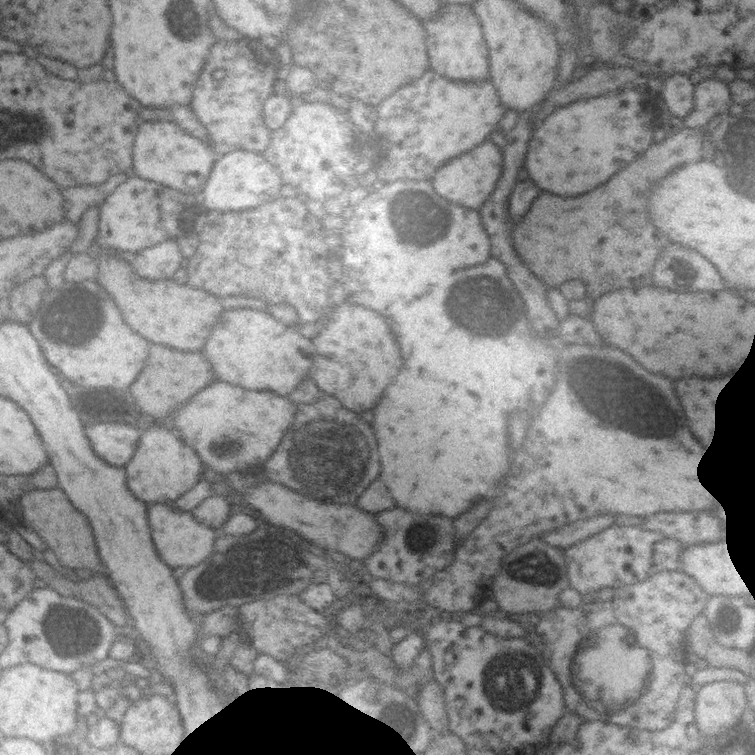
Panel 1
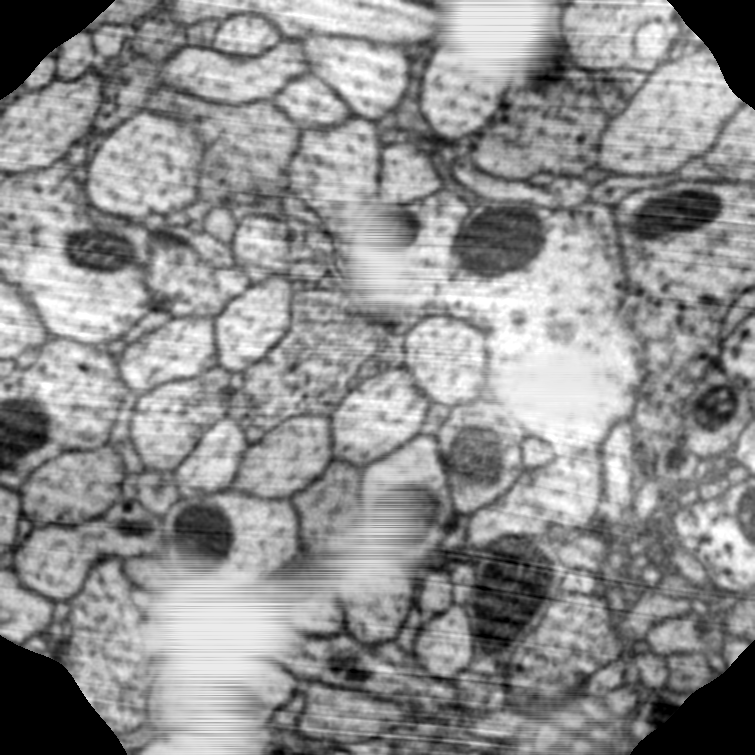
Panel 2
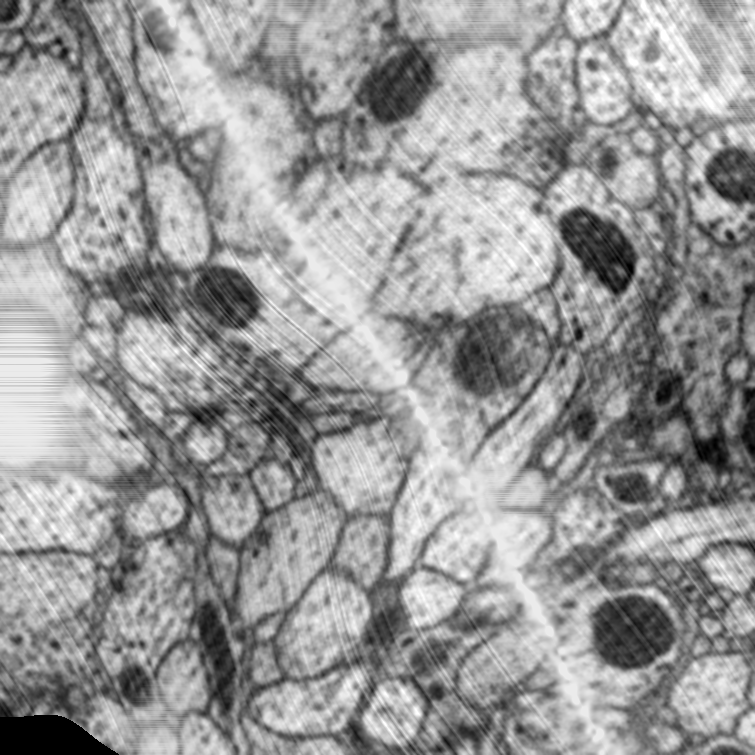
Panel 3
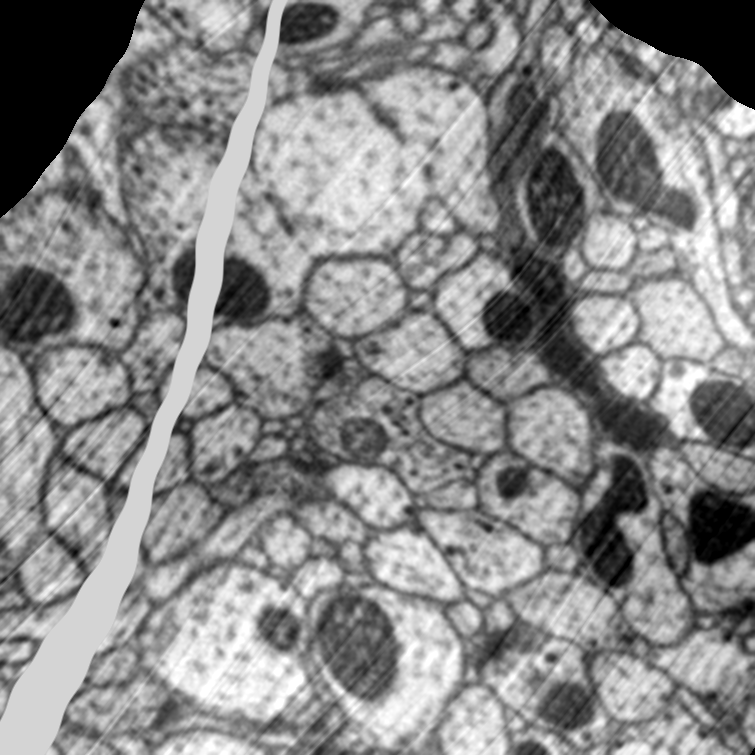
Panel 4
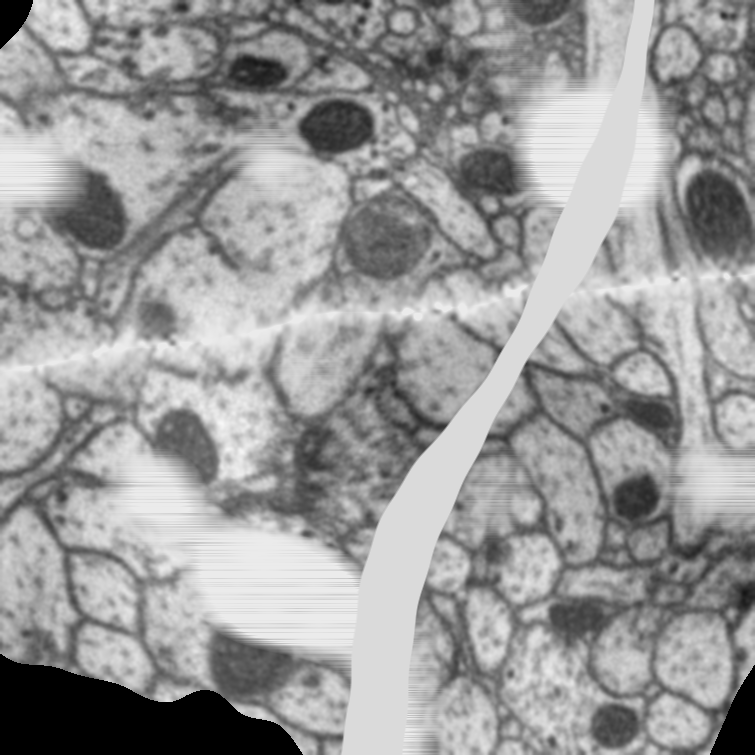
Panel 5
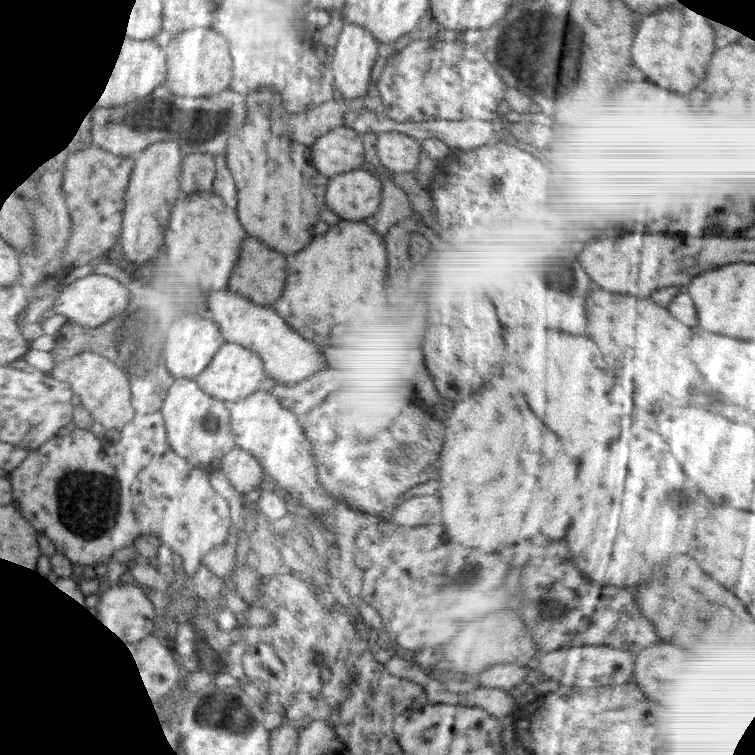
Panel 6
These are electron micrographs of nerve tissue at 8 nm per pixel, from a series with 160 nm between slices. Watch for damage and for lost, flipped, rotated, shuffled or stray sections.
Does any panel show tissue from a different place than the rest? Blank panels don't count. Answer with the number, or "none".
none

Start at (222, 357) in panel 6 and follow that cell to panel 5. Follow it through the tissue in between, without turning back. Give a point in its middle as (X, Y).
(593, 323)

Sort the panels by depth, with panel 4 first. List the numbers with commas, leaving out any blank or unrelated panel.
4, 2, 1, 5, 3, 6

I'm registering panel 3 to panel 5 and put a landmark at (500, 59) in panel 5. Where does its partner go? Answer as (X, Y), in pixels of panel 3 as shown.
(716, 398)

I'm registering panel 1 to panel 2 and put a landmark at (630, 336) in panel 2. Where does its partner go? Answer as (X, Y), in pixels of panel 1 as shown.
(518, 473)

